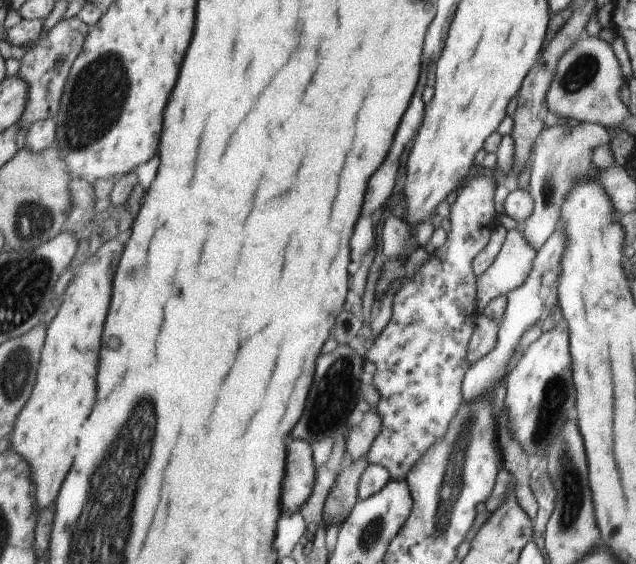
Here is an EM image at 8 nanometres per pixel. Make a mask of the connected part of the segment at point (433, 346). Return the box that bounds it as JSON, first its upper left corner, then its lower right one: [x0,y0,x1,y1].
[367,171,497,480]

